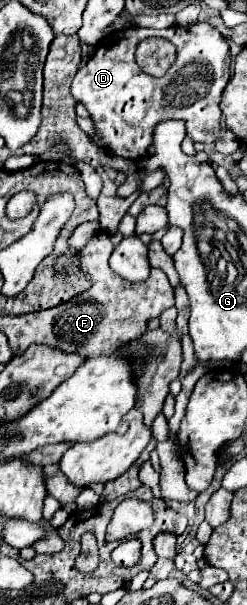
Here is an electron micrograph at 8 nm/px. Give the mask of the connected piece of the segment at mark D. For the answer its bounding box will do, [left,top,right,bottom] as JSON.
[71,22,229,160]

